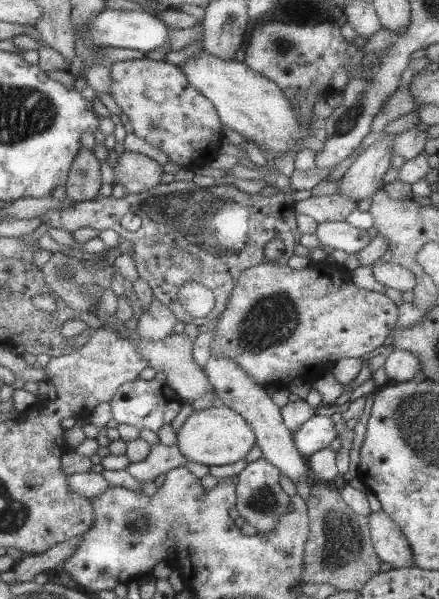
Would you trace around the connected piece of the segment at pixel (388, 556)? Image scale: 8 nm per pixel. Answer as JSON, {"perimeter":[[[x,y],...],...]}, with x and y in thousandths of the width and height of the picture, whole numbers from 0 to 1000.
{"perimeter":[[[868,851],[843,855],[838,883],[854,925],[893,948],[936,947],[941,942],[927,900],[882,858]]]}

